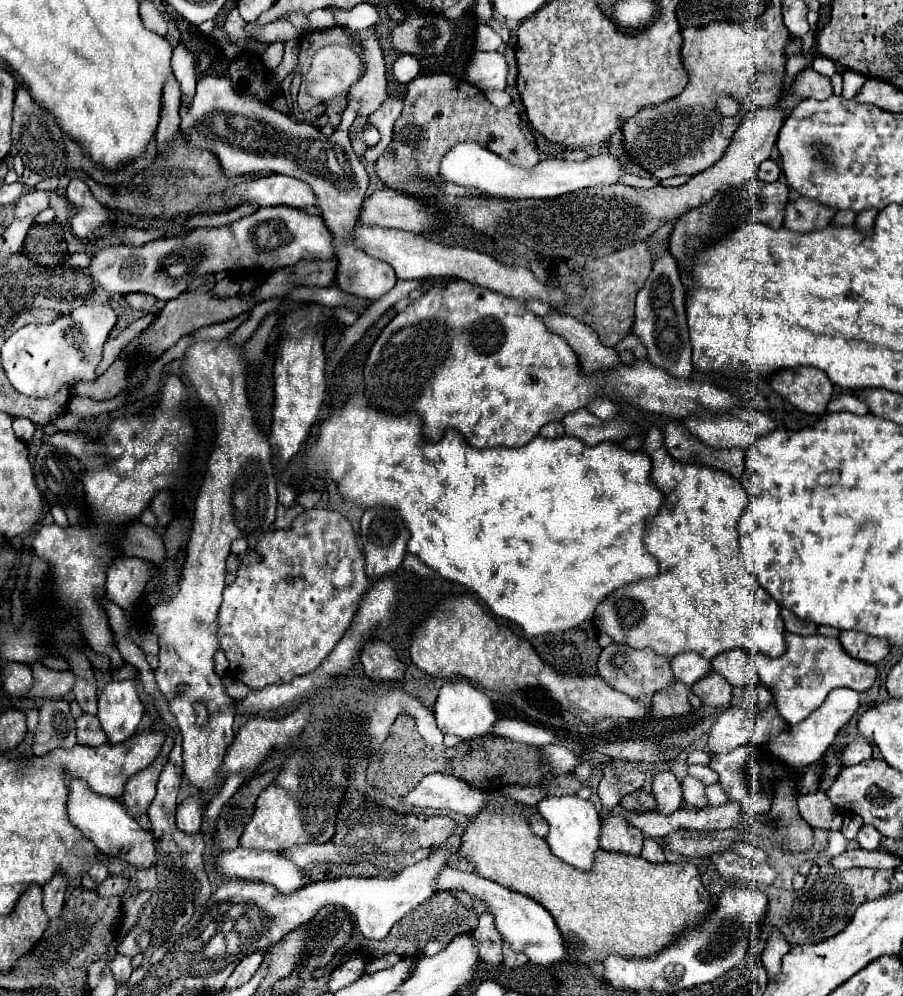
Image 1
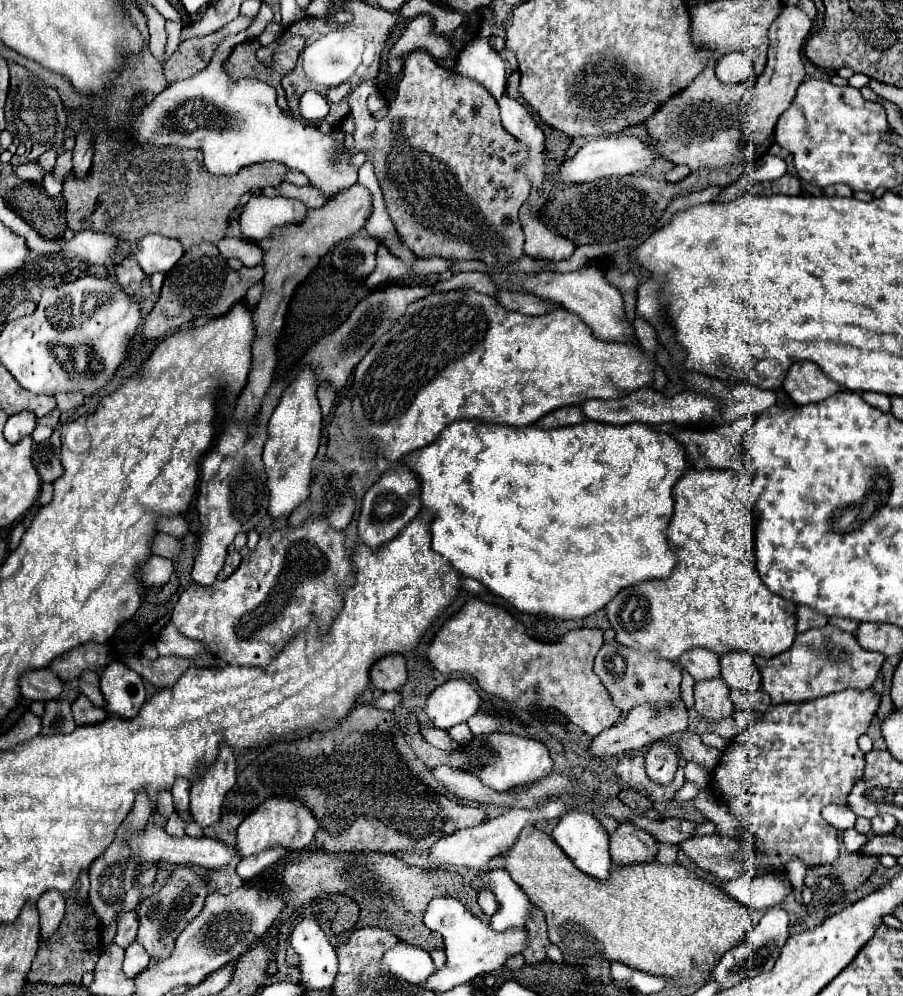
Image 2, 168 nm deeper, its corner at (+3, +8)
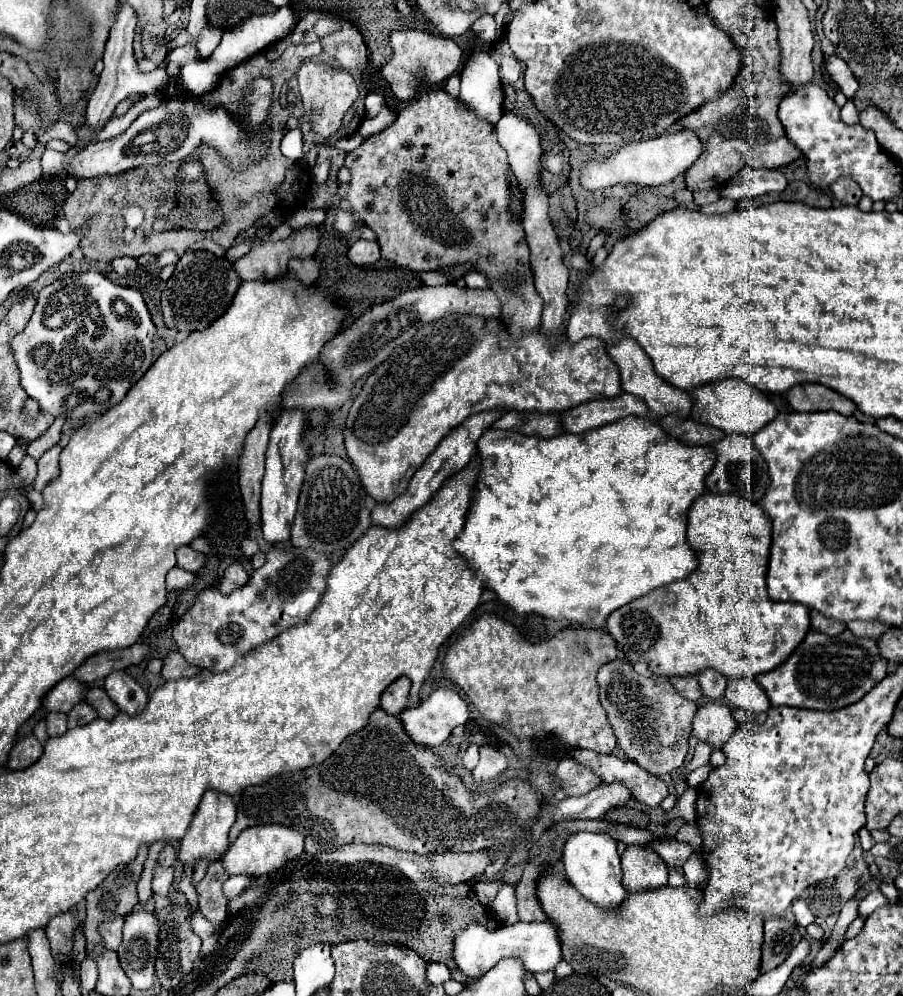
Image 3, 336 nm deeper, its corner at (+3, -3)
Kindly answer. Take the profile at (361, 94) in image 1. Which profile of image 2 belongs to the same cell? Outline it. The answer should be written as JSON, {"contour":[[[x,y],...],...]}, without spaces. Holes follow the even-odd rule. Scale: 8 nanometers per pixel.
{"contour":[[[413,52],[405,58],[397,98],[389,104],[387,116],[379,122],[366,105],[373,92],[377,92],[377,80],[367,80],[347,98],[350,116],[355,122],[353,138],[357,150],[371,154],[387,212],[395,222],[403,244],[419,258],[441,256],[449,260],[481,260],[489,266],[509,266],[519,260],[523,256],[523,230],[517,212],[531,190],[531,180],[527,178],[527,148],[503,130],[495,98],[491,98],[491,94],[475,80],[435,64],[427,52]]]}

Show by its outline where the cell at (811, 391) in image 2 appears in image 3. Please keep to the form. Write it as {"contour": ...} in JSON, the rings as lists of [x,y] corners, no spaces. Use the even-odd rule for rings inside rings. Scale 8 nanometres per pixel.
{"contour":[[[801,383],[787,391],[787,401],[795,411],[837,411],[841,415],[853,415],[857,405],[817,383]]]}

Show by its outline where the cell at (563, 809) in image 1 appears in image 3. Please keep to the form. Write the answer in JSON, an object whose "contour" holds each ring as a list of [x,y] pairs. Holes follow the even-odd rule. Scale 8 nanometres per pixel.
{"contour":[[[575,833],[563,845],[563,863],[569,883],[607,913],[615,913],[625,901],[627,891],[621,885],[621,859],[615,841],[603,833]]]}

